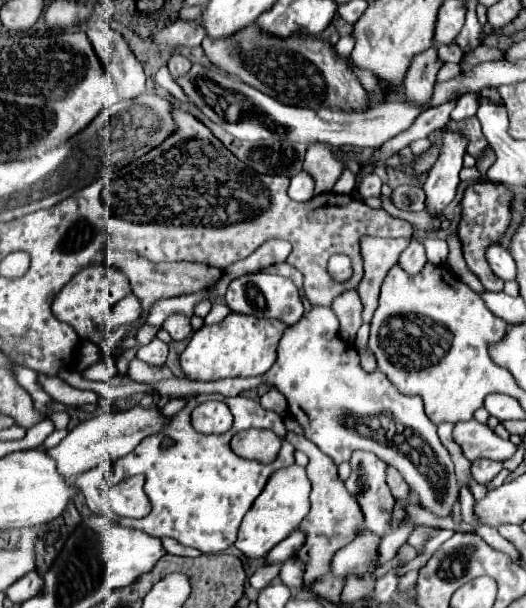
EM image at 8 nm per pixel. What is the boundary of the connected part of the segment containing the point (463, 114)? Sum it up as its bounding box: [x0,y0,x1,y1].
[450,93,478,121]

